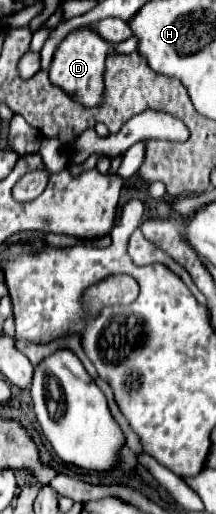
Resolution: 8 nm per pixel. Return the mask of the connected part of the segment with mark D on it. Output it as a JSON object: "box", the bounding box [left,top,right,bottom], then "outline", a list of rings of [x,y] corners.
{"box":[50,29,108,107],"outline":[[[76,29],[66,35],[66,39],[58,45],[52,65],[50,65],[50,81],[58,85],[64,93],[76,95],[80,103],[86,103],[86,107],[100,107],[104,103],[104,59],[108,53],[106,41],[98,37],[96,33],[90,33],[90,29]]]}

